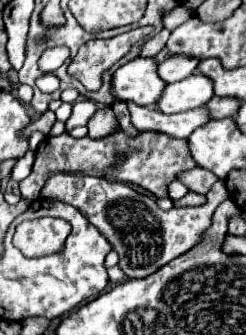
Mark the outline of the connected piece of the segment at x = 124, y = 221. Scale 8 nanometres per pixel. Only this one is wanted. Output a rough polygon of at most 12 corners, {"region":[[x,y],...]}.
{"region":[[51,175],[41,197],[75,205],[107,237],[129,279],[199,243],[207,203],[163,211],[119,181]]}

